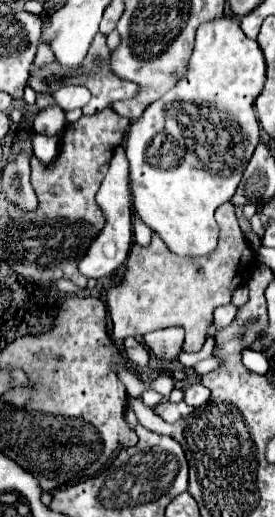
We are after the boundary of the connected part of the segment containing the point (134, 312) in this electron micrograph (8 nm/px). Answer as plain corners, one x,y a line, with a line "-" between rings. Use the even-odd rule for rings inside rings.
226,202
216,210
216,222
220,226
218,248
208,256
184,258
168,250
164,240
152,232
148,246
132,244
126,258
124,282
110,288
106,304
112,318
112,338
124,340
126,336
144,336
146,332
170,326
182,326
186,330
184,352
198,352
206,340
208,328
214,320
214,310
232,300
238,286
248,280
256,254
236,220
236,208

